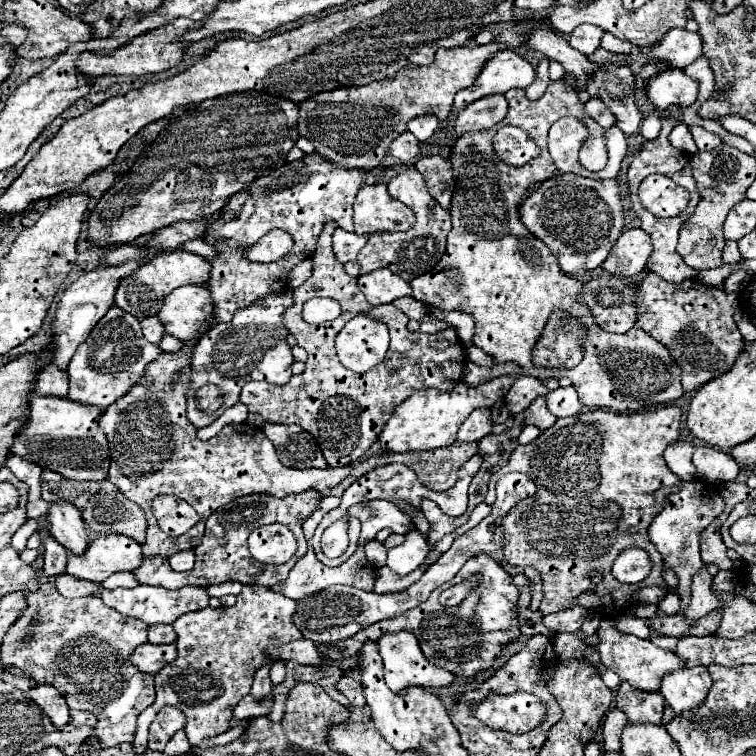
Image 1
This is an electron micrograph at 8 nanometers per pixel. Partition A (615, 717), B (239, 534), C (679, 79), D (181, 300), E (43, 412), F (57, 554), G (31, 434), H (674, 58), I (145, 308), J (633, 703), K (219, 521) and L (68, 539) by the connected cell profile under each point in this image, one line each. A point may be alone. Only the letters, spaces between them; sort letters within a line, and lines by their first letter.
A
B K
C
D
E G
F
H
I
J
L

